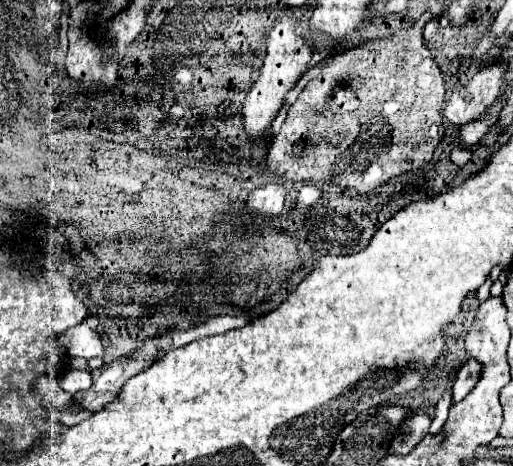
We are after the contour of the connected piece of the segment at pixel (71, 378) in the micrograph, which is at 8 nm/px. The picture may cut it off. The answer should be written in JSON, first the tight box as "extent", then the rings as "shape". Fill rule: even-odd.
{"extent":[60,370,93,394],"shape":[[[68,370],[62,380],[60,380],[60,386],[62,390],[70,392],[70,394],[76,394],[76,392],[88,390],[93,383],[92,374],[88,370]]]}

